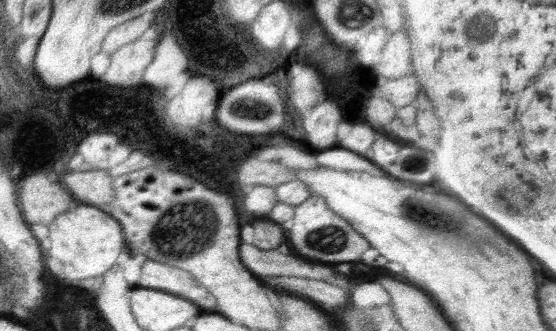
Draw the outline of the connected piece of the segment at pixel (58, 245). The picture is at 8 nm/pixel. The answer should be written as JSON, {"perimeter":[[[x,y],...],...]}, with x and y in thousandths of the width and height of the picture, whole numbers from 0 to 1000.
{"perimeter":[[[160,613],[142,619],[135,637],[113,637],[88,680],[88,758],[81,758],[81,770],[110,789],[117,843],[185,837],[207,801],[218,758],[228,758],[221,692],[214,668],[192,650],[182,625],[164,625]]]}

